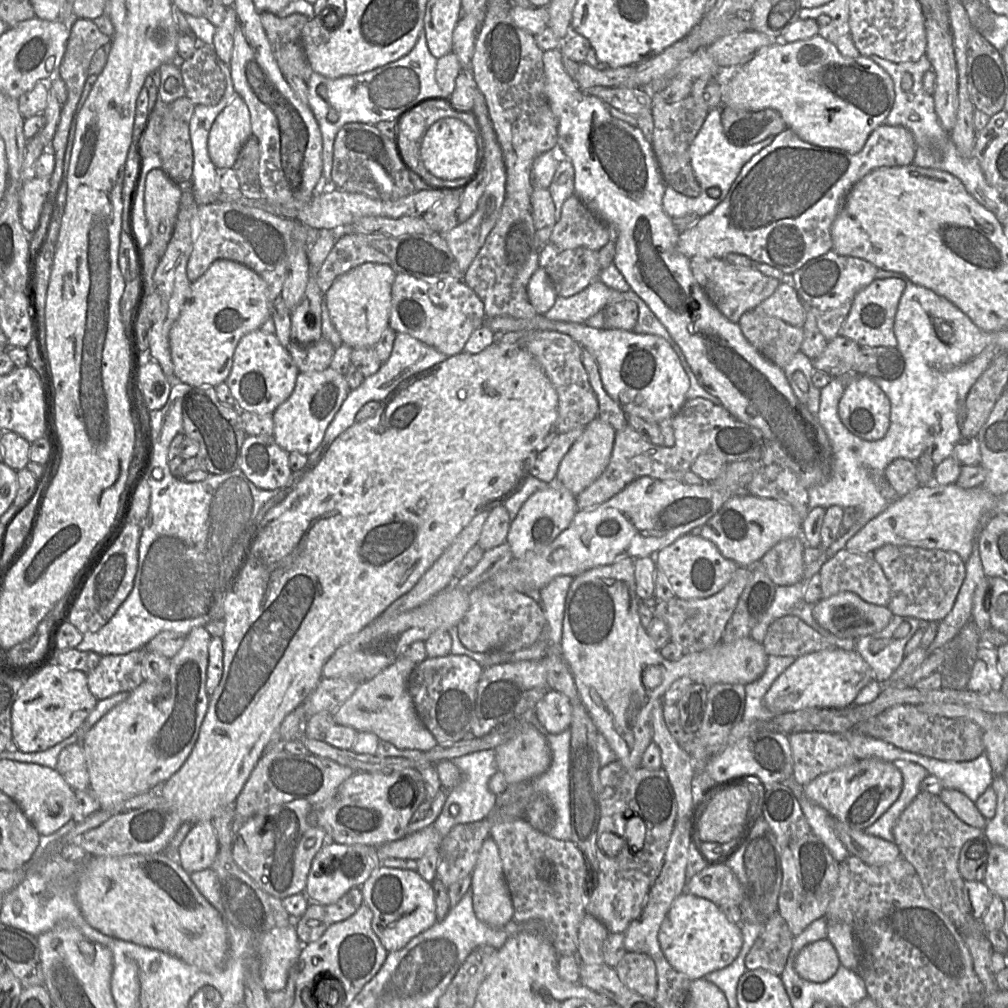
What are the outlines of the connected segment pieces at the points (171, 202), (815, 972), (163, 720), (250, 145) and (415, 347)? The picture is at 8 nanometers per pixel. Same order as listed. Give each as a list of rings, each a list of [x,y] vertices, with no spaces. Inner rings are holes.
[[[161,169],[151,170],[145,181],[144,211],[151,241],[170,241],[183,187]]]
[[[822,939],[802,948],[795,959],[794,968],[804,980],[823,983],[835,975],[840,964],[832,943]]]
[[[205,627],[194,628],[179,652],[170,659],[169,675],[165,680],[143,681],[125,701],[110,710],[83,736],[81,746],[89,773],[89,789],[95,793],[100,809],[120,808],[137,795],[157,790],[179,771],[191,754],[210,701],[206,679],[211,638]]]
[[[251,135],[242,146],[233,165],[240,190],[250,199],[263,198],[258,176],[259,160],[260,145],[258,139]]]
[[[397,333],[390,357],[381,364],[379,370],[375,374],[364,378],[362,384],[358,388],[348,393],[346,399],[341,404],[340,409],[328,426],[321,443],[314,452],[308,455],[309,465],[312,466],[318,463],[334,440],[356,423],[356,414],[367,402],[384,401],[401,382],[433,368],[447,358],[448,357],[445,354],[441,353],[436,348],[419,341],[408,334]]]

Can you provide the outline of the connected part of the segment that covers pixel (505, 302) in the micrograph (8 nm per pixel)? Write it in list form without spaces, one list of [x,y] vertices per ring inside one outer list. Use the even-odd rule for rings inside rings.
[[[505,196],[495,226],[463,279],[484,303],[486,319],[501,315],[514,318],[537,315],[529,301],[527,286],[532,274],[539,267],[539,253],[531,209],[520,208],[514,200]]]

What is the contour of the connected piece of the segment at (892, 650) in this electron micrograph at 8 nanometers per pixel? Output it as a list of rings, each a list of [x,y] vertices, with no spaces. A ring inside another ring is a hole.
[[[893,615],[889,624],[882,631],[872,635],[857,638],[855,640],[855,650],[863,657],[863,659],[872,669],[874,673],[874,679],[879,682],[883,682],[893,674],[893,672],[900,666],[905,657],[904,649],[906,644],[920,628],[922,628],[922,620],[914,617]],[[902,623],[908,623],[910,625],[909,633],[903,638],[894,638],[893,635],[895,630]]]

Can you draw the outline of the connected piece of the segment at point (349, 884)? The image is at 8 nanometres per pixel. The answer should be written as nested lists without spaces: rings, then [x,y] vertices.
[[[327,841],[312,860],[304,893],[310,902],[322,905],[334,904],[351,888],[361,887],[381,865],[376,847]]]

